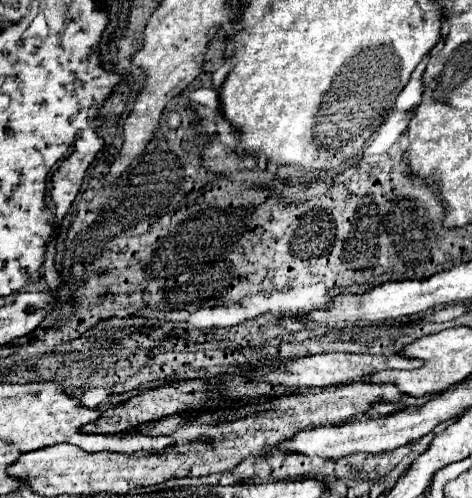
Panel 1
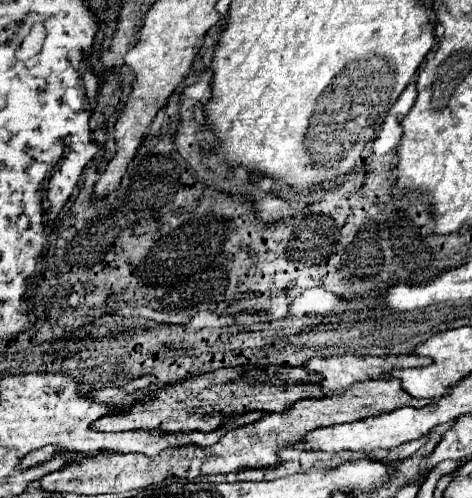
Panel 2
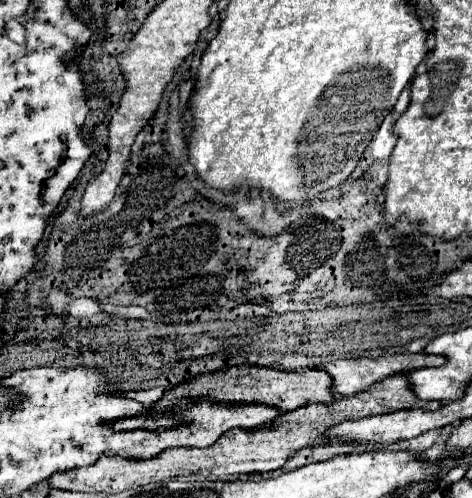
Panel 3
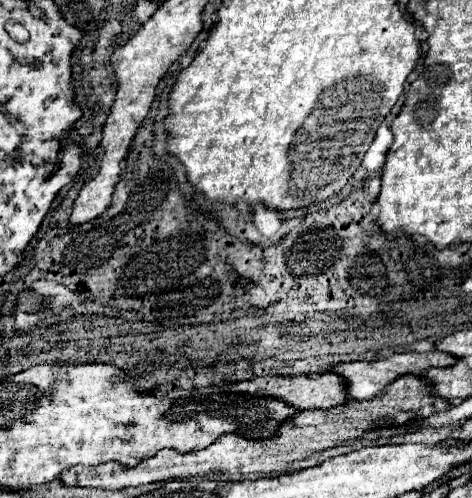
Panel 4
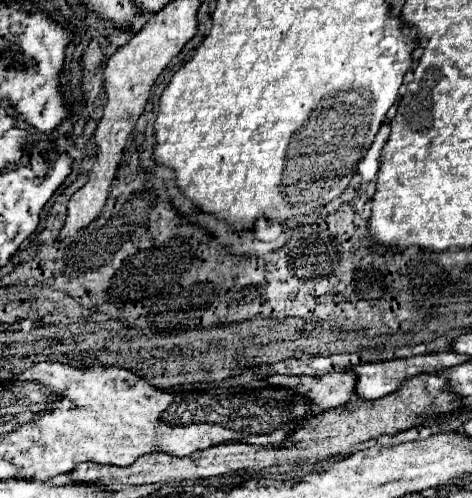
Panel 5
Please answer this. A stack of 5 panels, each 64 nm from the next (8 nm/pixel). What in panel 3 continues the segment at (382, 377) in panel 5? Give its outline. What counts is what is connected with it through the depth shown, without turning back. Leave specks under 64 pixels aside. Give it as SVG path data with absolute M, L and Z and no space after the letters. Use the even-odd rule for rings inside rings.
M358 358L322 364L318 368L332 376L332 392L340 396L354 396L366 392L378 380L392 376L392 360L388 358Z

